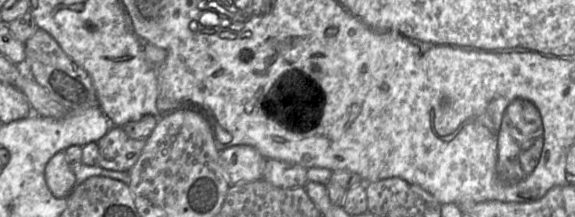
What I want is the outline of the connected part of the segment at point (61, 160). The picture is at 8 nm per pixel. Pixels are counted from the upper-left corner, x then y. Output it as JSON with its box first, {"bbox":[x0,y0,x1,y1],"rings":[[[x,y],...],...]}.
{"bbox":[45,151,77,198],"rings":[[[65,151],[57,152],[47,163],[45,180],[51,193],[57,198],[67,198],[77,186],[76,177]]]}

